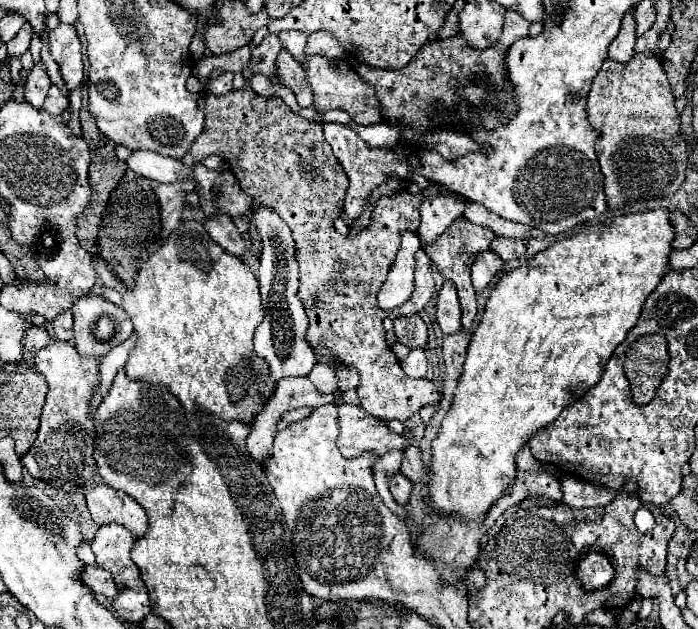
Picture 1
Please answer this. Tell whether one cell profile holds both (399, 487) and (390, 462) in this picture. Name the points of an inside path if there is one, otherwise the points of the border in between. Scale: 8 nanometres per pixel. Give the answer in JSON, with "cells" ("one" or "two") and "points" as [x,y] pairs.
{"cells":"two","points":[[400,472],[389,479],[388,487],[392,497],[394,497],[394,501],[402,507],[408,507]]}

